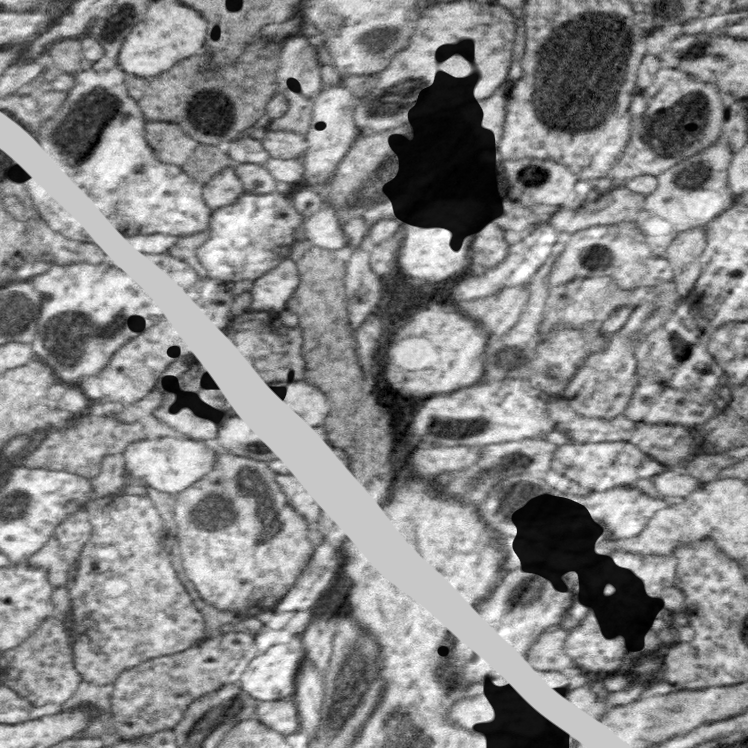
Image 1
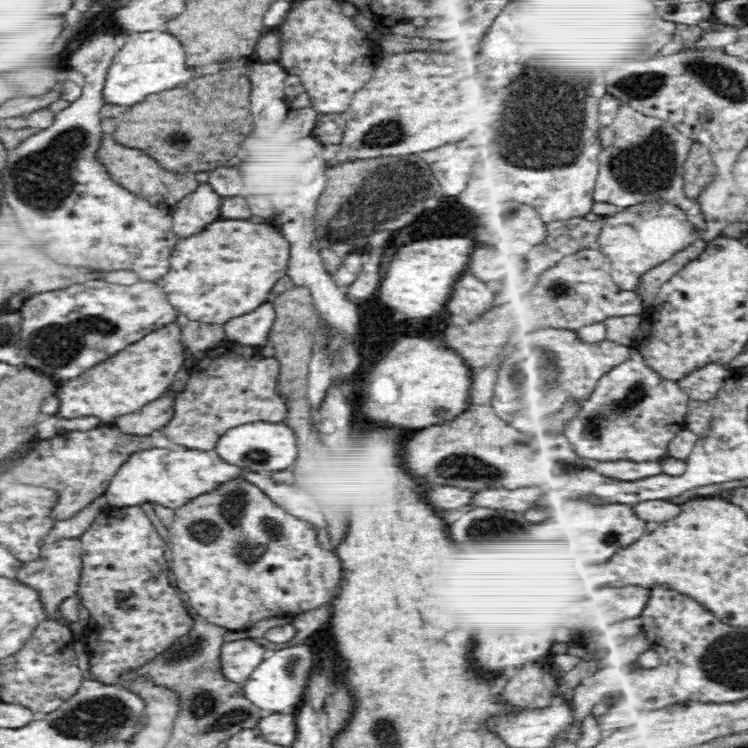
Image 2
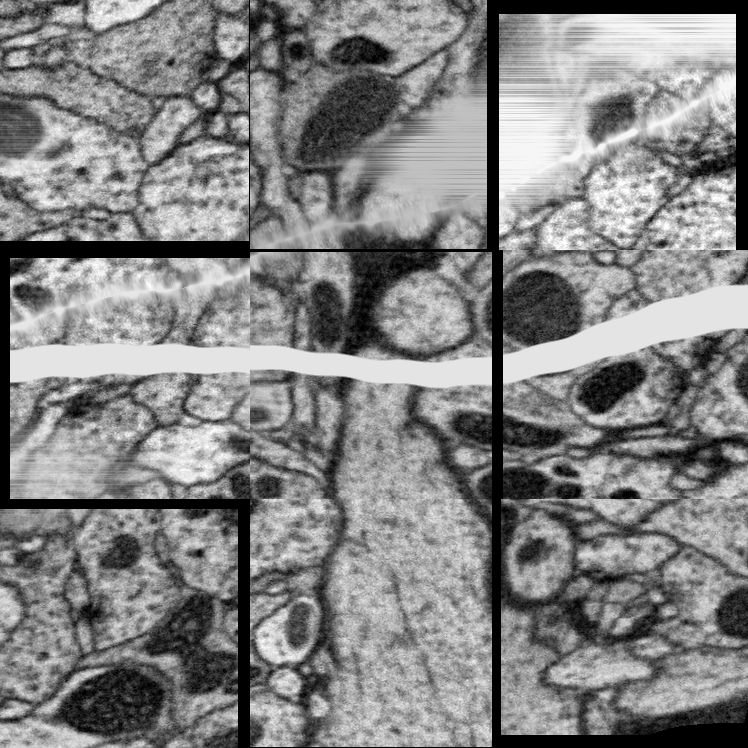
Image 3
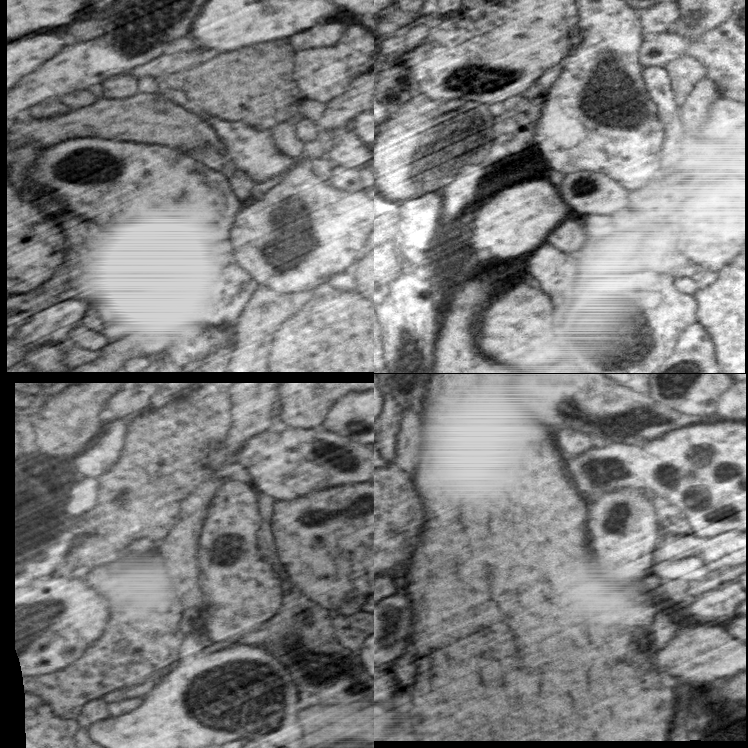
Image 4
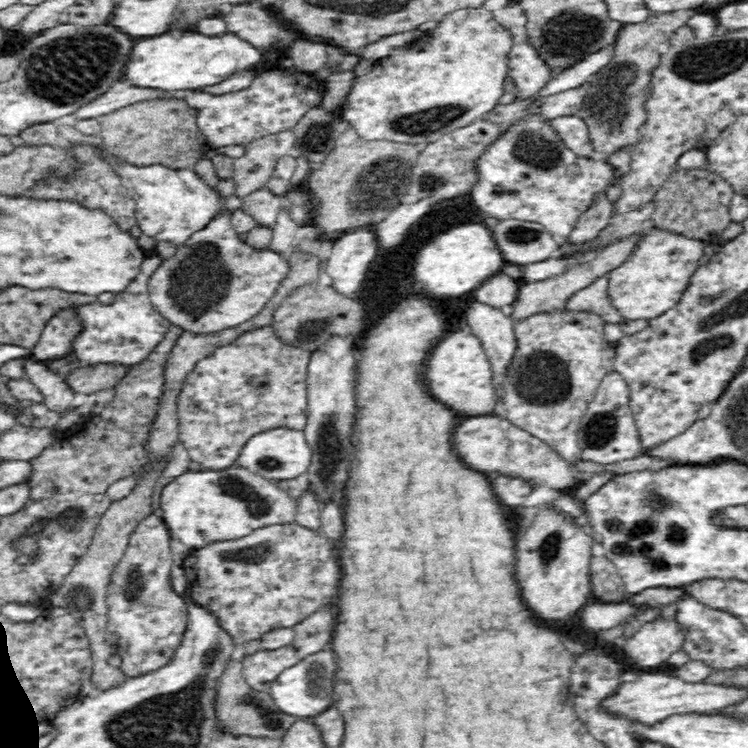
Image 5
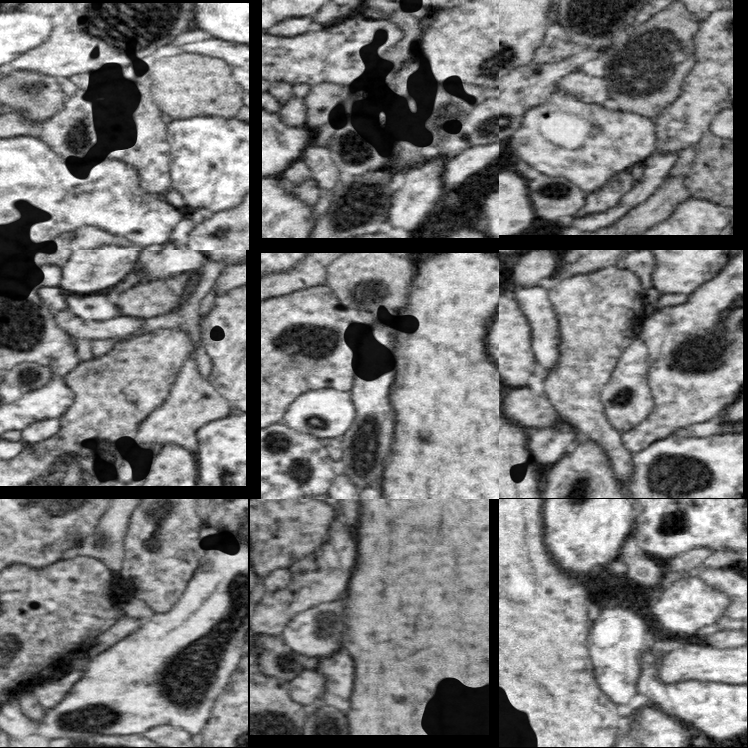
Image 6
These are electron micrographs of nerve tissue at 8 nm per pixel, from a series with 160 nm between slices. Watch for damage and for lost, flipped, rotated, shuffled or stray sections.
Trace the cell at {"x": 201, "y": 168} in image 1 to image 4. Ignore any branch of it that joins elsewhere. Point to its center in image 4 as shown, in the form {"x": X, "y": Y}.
{"x": 153, "y": 119}

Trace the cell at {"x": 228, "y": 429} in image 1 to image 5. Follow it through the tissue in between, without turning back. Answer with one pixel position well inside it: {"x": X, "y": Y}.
{"x": 280, "y": 454}

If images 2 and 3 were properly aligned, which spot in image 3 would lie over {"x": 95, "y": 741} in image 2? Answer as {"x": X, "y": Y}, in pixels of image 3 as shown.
{"x": 93, "y": 729}

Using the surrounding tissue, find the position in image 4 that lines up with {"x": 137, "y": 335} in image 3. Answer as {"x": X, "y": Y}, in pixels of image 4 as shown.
{"x": 210, "y": 357}

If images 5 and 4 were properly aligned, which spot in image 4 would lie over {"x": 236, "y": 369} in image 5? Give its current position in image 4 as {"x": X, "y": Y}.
{"x": 323, "y": 320}

